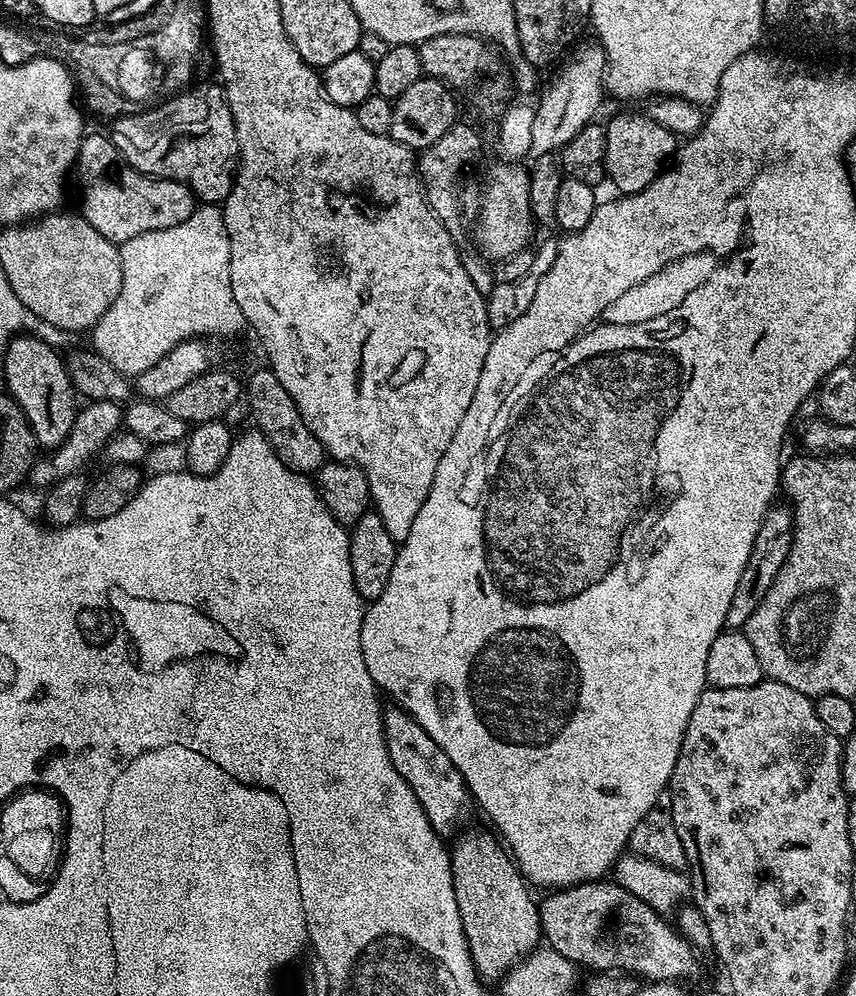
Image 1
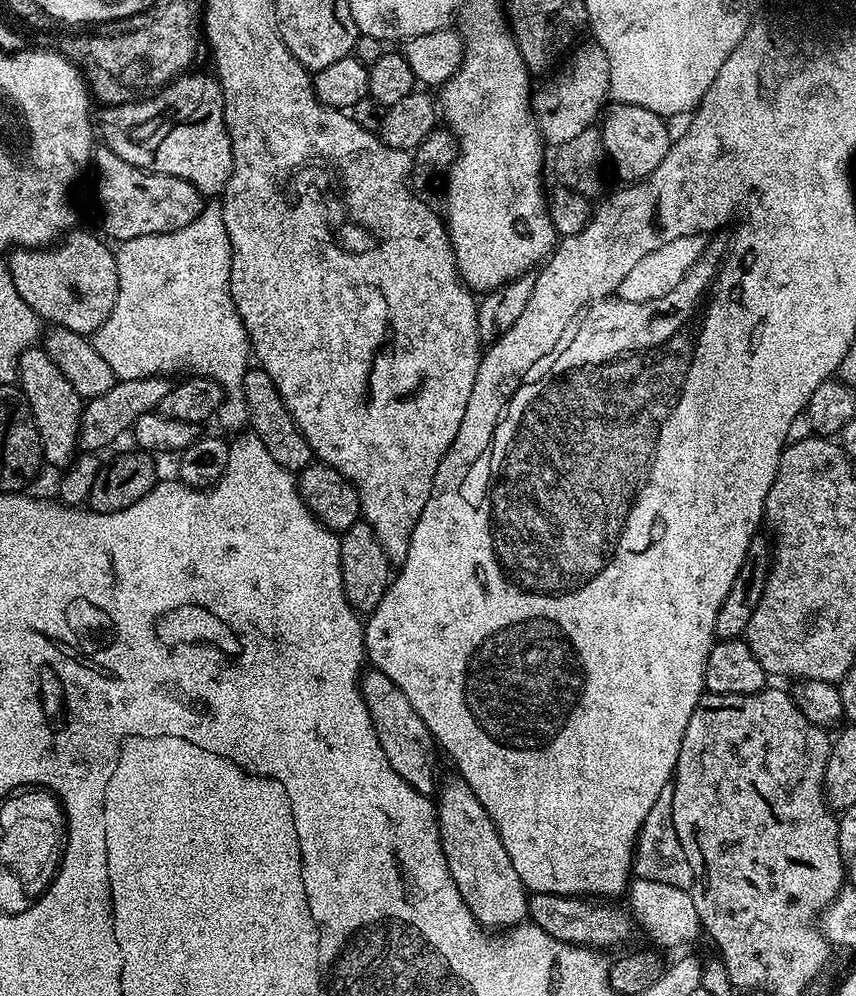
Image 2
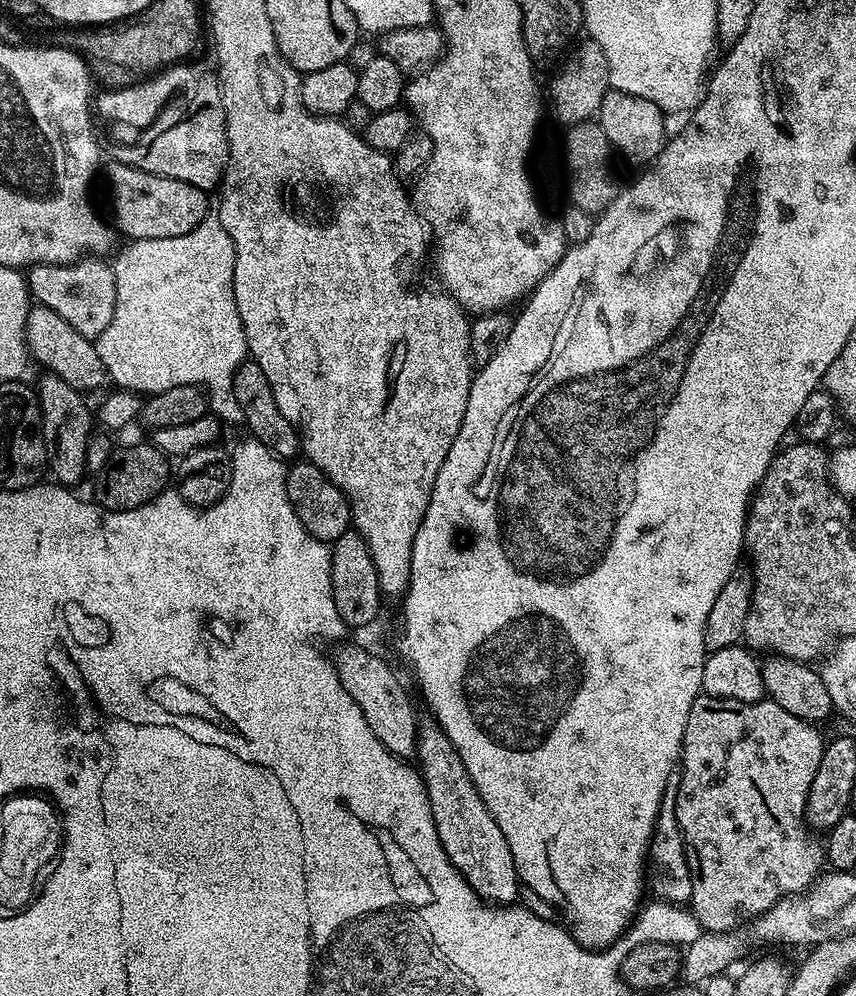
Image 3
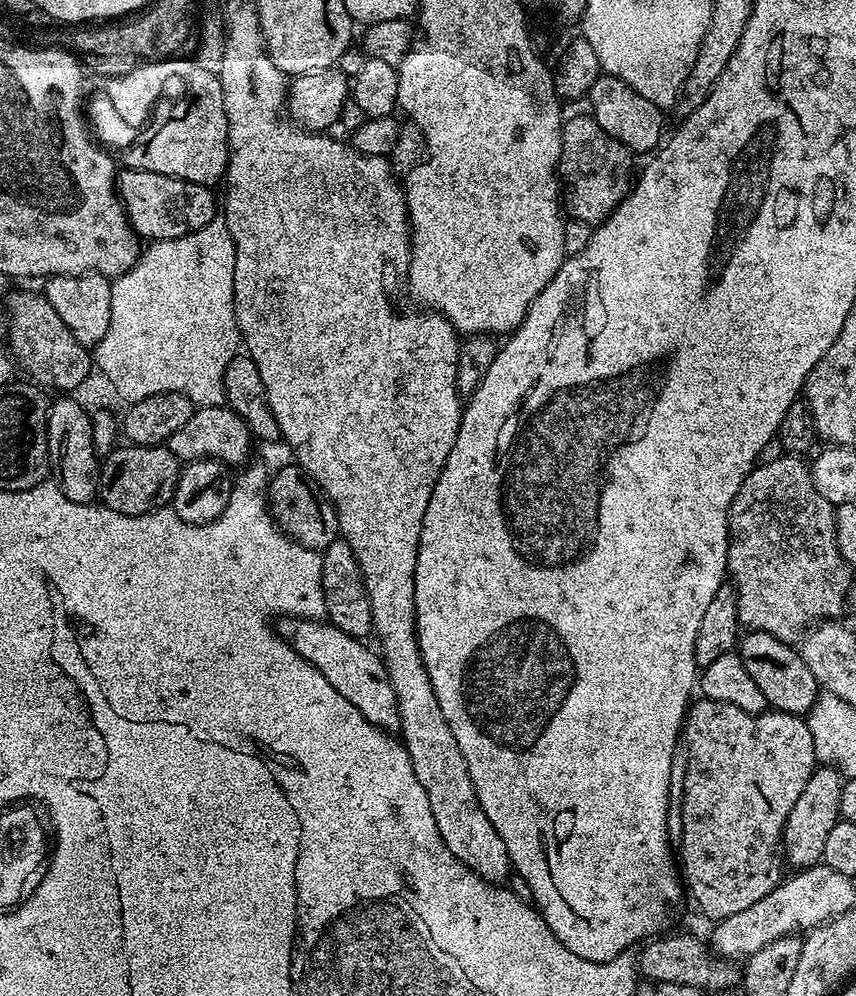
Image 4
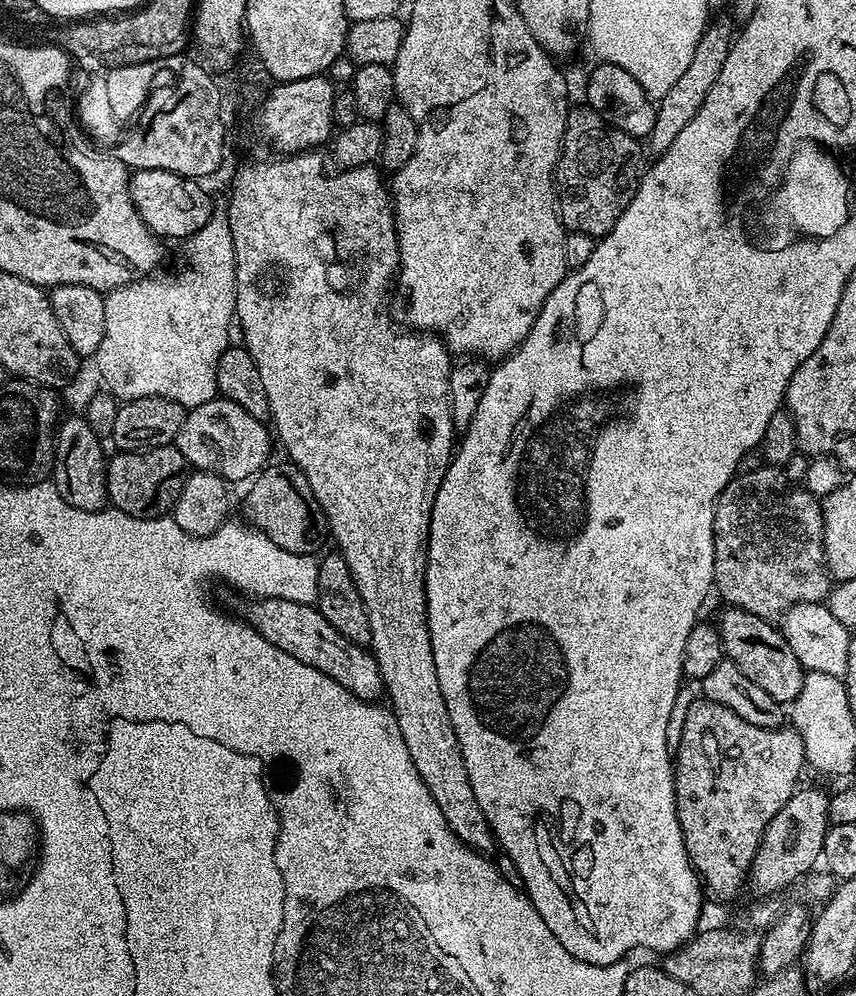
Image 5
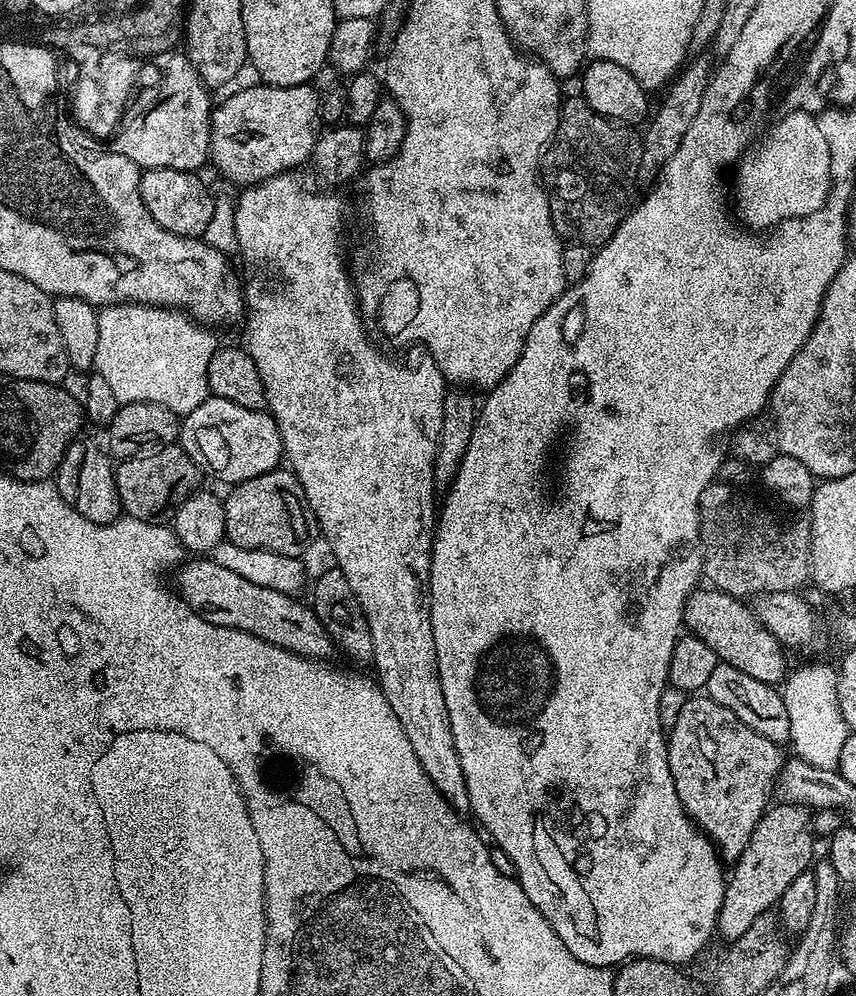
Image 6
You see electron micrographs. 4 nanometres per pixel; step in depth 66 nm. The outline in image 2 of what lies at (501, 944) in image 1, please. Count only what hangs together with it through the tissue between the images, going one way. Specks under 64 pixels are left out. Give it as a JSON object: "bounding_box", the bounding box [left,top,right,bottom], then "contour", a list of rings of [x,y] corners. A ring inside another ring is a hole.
{"bounding_box":[434,775,530,928],"contour":[[[451,775],[439,781],[434,803],[442,850],[446,854],[446,866],[454,878],[454,886],[458,886],[462,902],[466,902],[470,914],[474,914],[481,928],[515,928],[517,924],[525,923],[530,893],[522,878],[518,878],[518,870],[514,870],[514,862],[510,862],[510,854],[506,854],[506,846],[502,846],[498,830],[482,802],[478,802],[474,790],[470,790],[460,775]]]}

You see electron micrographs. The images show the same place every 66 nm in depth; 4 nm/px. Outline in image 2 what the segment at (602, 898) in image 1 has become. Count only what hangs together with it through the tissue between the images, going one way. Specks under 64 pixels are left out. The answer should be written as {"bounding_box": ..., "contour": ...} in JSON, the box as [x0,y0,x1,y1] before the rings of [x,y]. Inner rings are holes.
{"bounding_box":[527,892,634,950],"contour":[[[533,892],[528,898],[527,919],[538,925],[550,938],[558,938],[558,942],[577,944],[580,948],[589,950],[604,950],[600,948],[616,948],[624,944],[632,936],[634,921],[631,911],[627,907],[619,908],[616,902],[589,902],[579,896],[559,896],[558,894],[546,894],[545,892]]]}

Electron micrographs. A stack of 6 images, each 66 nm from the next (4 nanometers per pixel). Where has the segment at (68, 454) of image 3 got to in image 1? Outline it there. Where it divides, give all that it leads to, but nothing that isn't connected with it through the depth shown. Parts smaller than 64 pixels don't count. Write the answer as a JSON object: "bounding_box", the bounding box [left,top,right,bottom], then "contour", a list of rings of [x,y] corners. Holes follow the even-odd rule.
{"bounding_box":[2,334,78,450],"contour":[[[16,334],[8,343],[8,349],[2,358],[4,380],[8,383],[7,395],[13,396],[18,406],[22,406],[36,436],[36,443],[44,450],[57,448],[67,438],[78,411],[78,403],[76,404],[78,392],[72,379],[68,377],[65,357],[60,356],[63,355],[39,336]]]}

